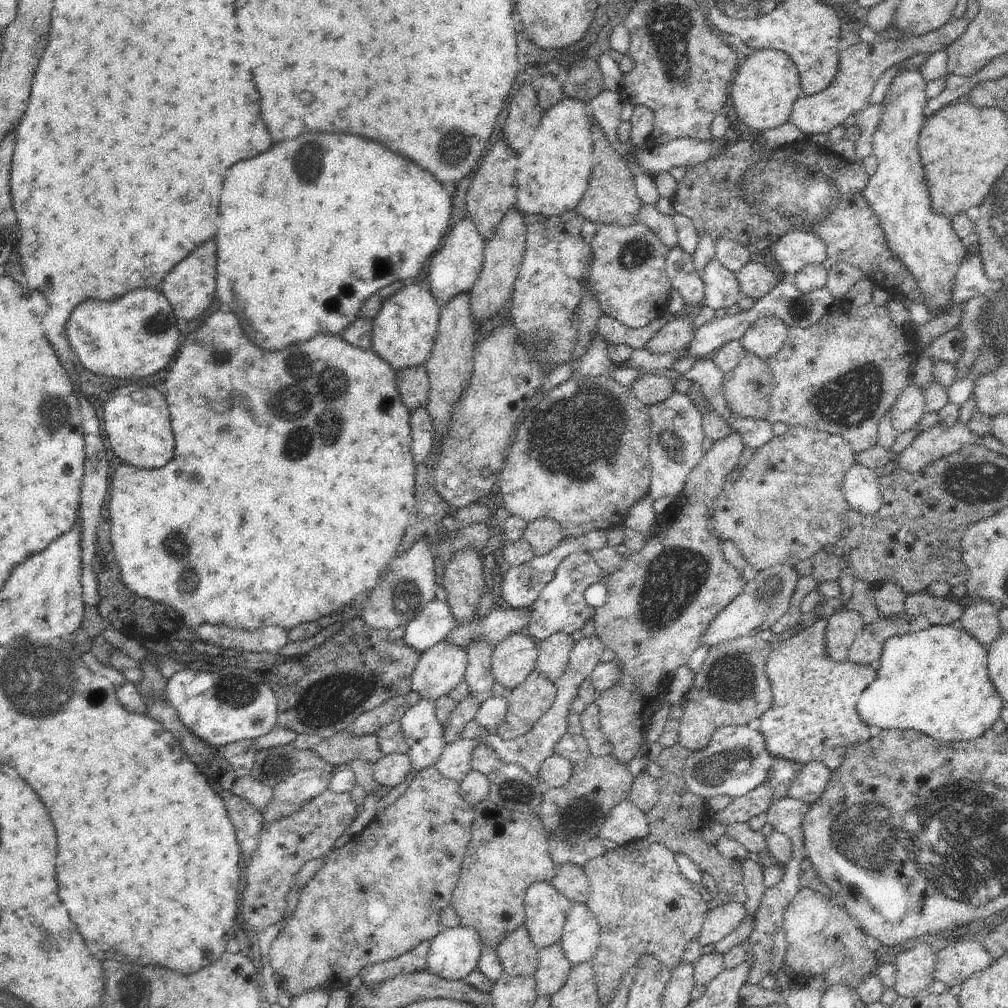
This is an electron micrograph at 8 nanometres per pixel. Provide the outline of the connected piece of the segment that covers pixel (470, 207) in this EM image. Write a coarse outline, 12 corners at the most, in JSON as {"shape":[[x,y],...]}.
{"shape":[[501,138],[465,197],[486,244],[517,202],[518,155]]}

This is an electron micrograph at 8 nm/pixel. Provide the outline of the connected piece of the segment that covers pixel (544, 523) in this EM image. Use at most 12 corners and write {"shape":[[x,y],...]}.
{"shape":[[542,517],[527,523],[523,538],[536,557],[565,538],[560,523]]}

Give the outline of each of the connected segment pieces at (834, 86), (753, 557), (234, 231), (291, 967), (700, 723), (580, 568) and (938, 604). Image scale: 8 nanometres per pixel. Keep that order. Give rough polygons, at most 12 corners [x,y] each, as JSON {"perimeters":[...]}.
{"perimeters":[[[970,19],[921,37],[850,44],[836,76],[801,95],[788,121],[806,138],[829,133],[868,105],[891,66],[942,52]],[[789,427],[717,498],[714,528],[761,571],[839,538],[855,463]],[[360,136],[226,172],[215,296],[278,352],[414,280],[452,198]],[[421,770],[304,885],[269,964],[292,999],[442,931],[470,842]],[[754,635],[708,650],[682,699],[680,745],[770,708],[774,646]],[[590,553],[569,554],[529,607],[525,632],[539,643],[584,628],[602,580]],[[924,590],[906,598],[904,614],[932,625],[955,625],[958,600]]]}

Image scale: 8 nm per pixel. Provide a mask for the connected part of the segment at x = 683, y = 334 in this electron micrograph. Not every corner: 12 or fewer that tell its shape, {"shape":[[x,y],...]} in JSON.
{"shape":[[679,315],[642,349],[655,355],[682,351],[693,340],[692,321]]}

